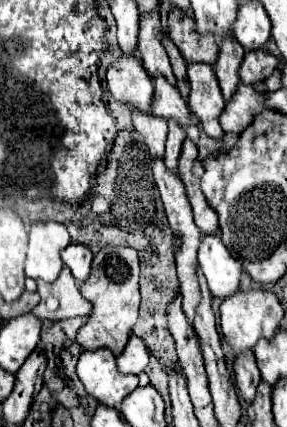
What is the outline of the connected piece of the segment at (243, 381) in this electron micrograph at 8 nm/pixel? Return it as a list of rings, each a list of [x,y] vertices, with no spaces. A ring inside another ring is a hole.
[[[242,352],[236,356],[234,374],[236,374],[236,386],[240,392],[240,398],[244,402],[252,404],[254,396],[256,396],[256,388],[260,384],[260,372],[258,372],[252,352]]]

